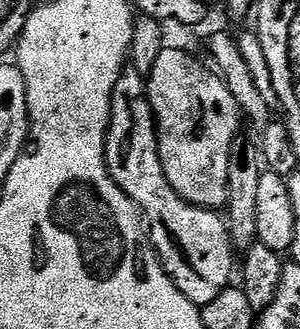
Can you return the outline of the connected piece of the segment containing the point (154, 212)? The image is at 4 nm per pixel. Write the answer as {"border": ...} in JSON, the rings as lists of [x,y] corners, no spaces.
{"border":[[[133,66],[127,67],[122,73],[112,98],[110,125],[106,135],[106,165],[116,186],[120,186],[120,190],[124,190],[128,198],[132,198],[132,202],[138,205],[139,212],[149,221],[148,235],[151,244],[154,245],[154,251],[158,253],[158,258],[162,262],[162,269],[169,274],[180,294],[184,294],[184,298],[188,298],[196,305],[205,306],[224,289],[231,287],[230,275],[233,272],[235,275],[236,272],[236,260],[234,264],[236,251],[230,242],[227,221],[215,209],[201,208],[180,198],[180,194],[176,194],[176,190],[168,182],[158,153],[158,122],[154,118],[150,96],[146,93],[147,83],[147,77],[140,75]]]}

